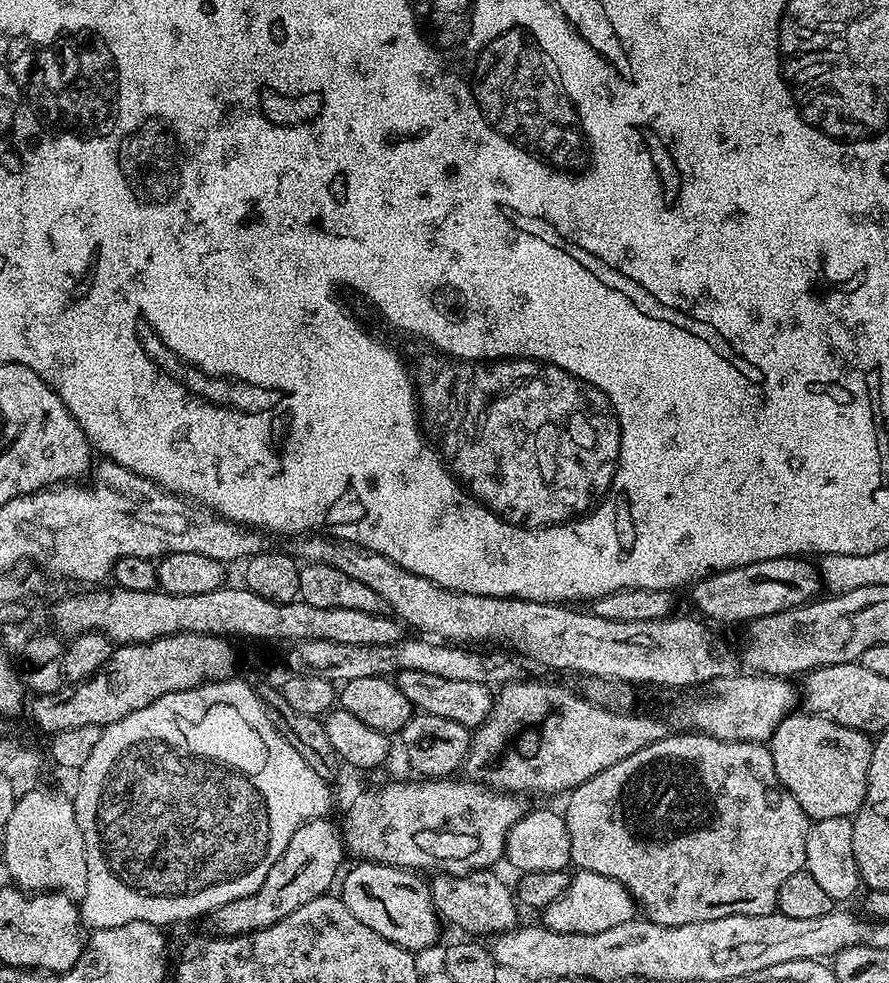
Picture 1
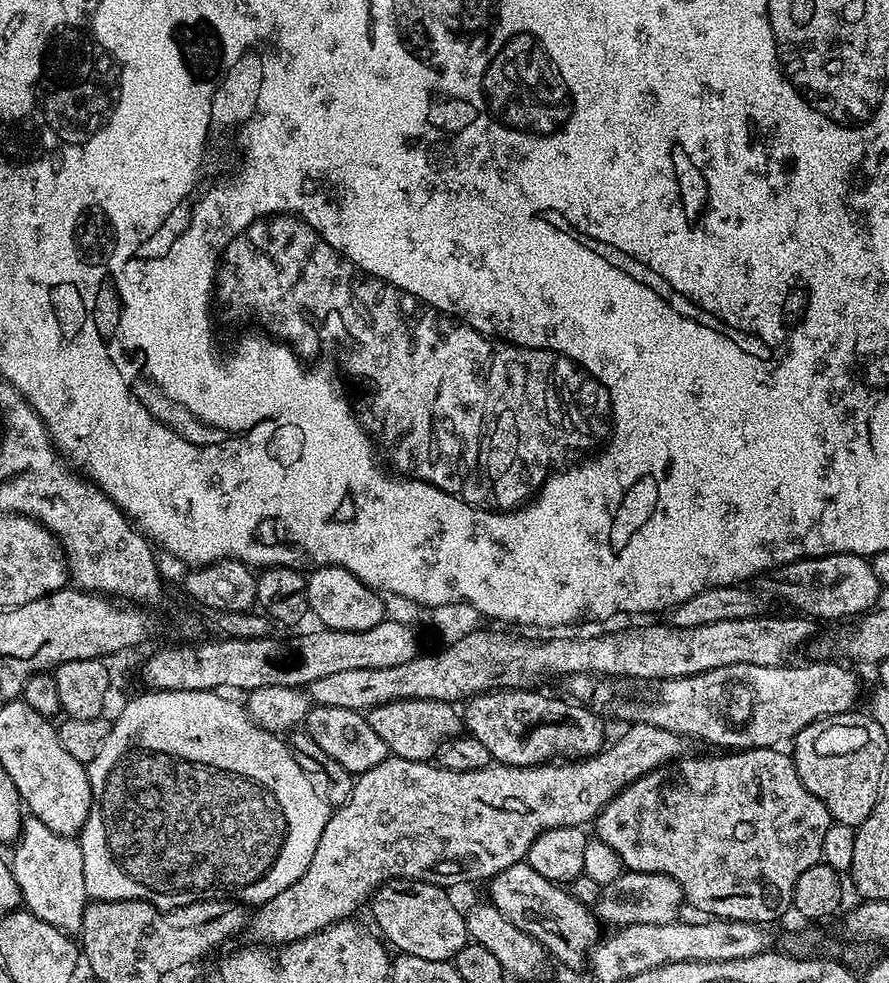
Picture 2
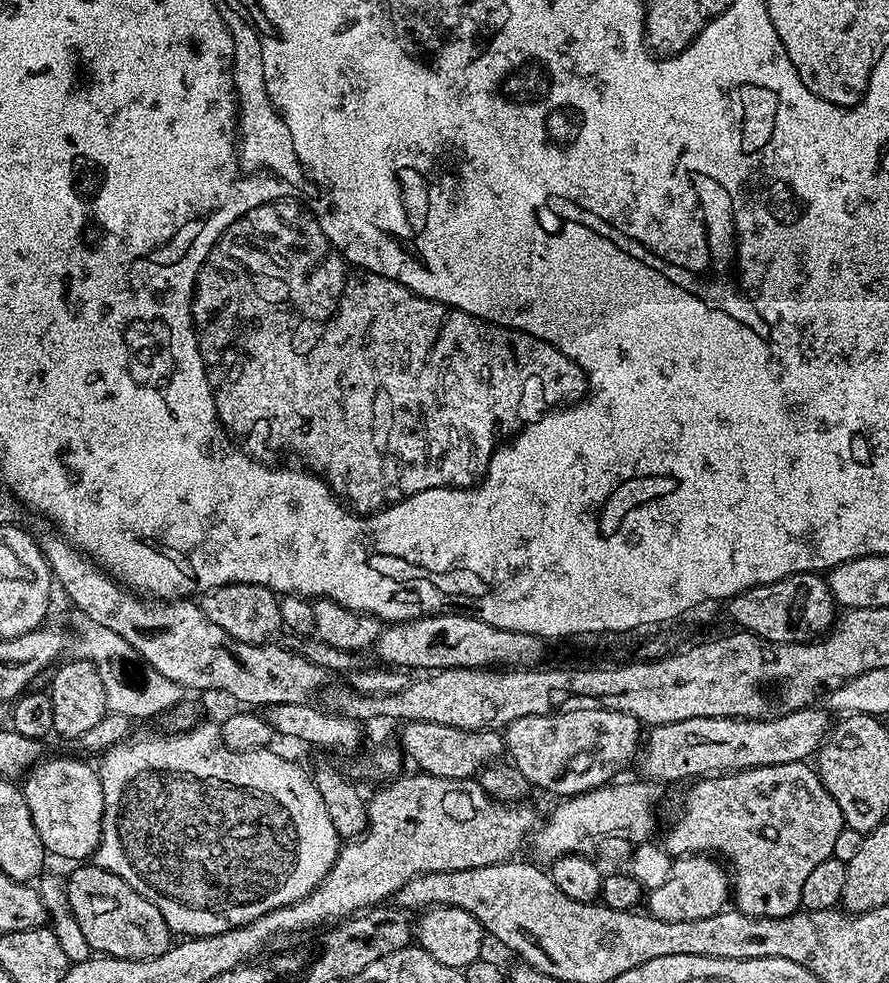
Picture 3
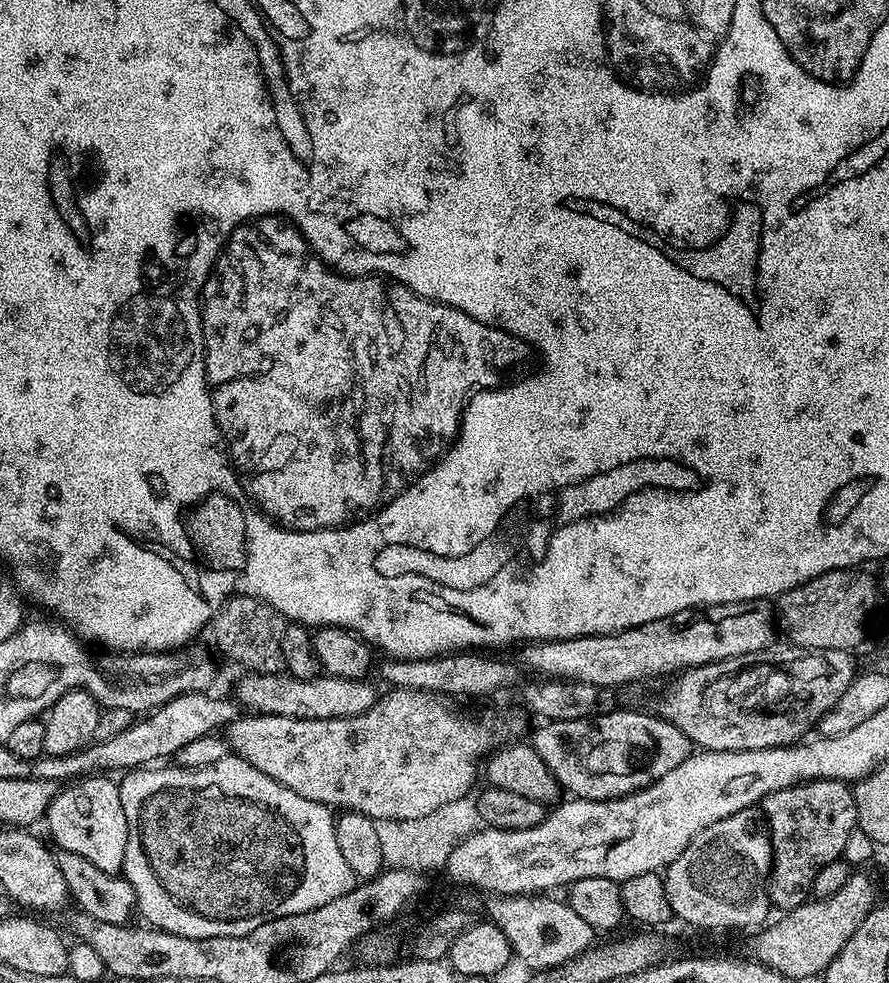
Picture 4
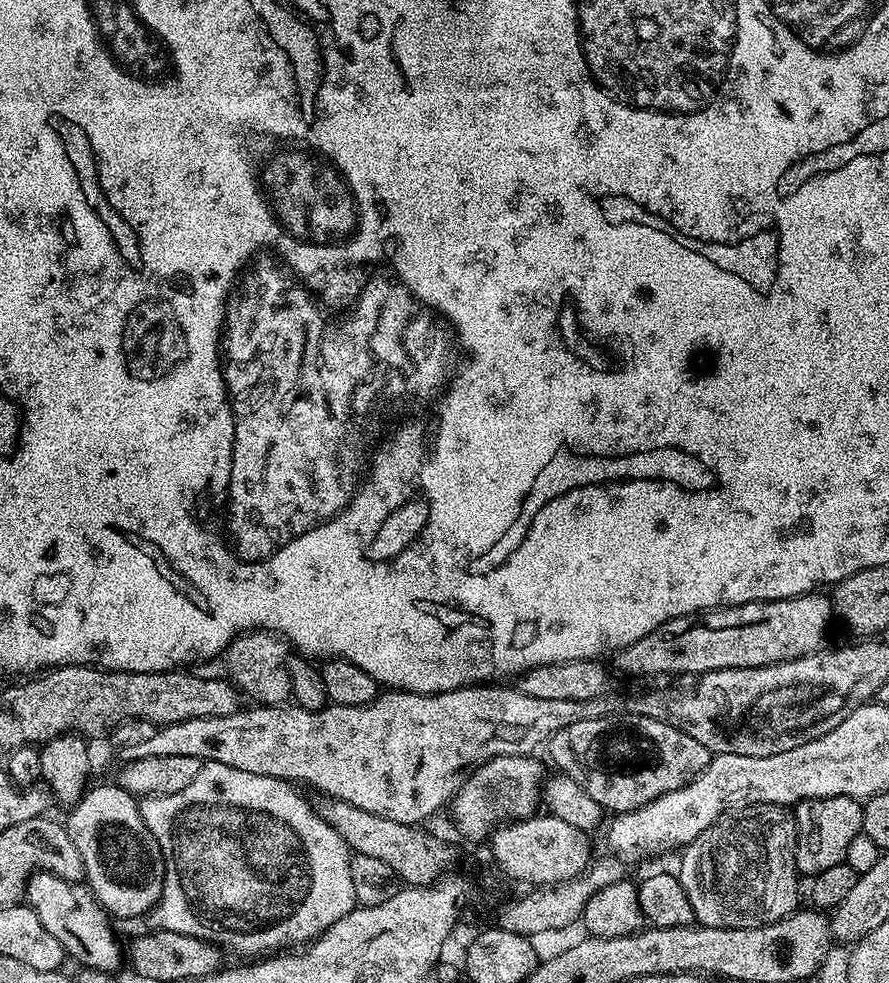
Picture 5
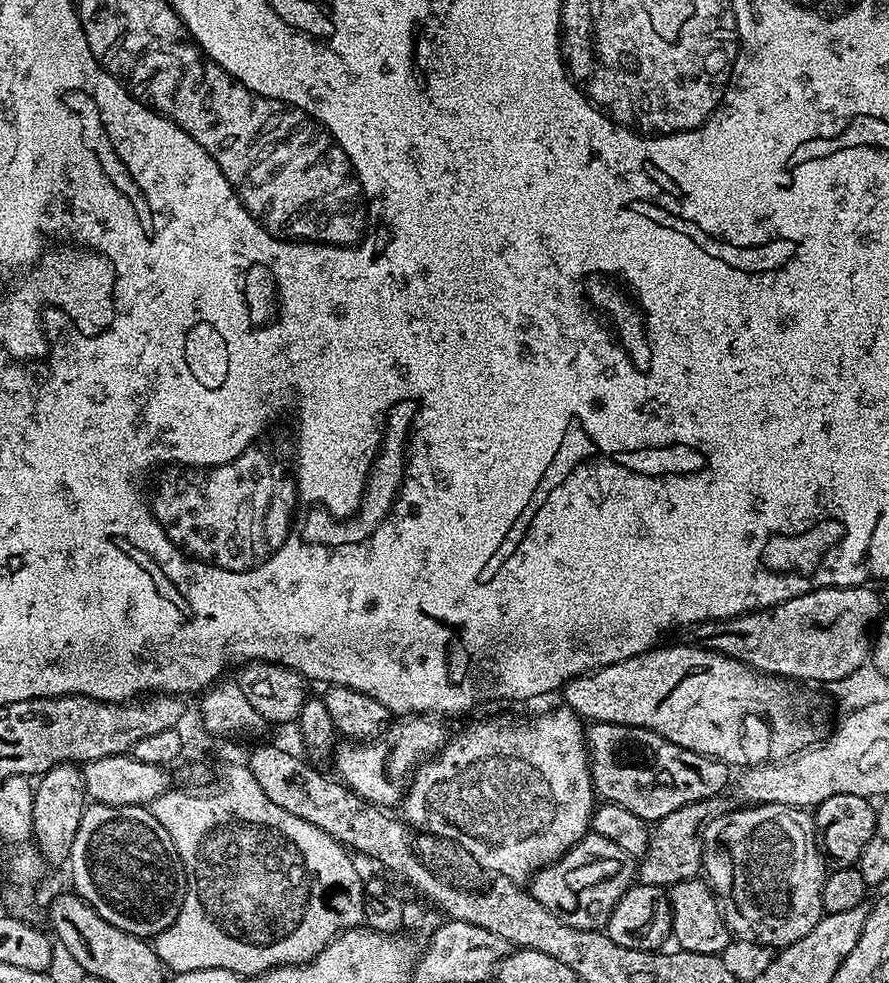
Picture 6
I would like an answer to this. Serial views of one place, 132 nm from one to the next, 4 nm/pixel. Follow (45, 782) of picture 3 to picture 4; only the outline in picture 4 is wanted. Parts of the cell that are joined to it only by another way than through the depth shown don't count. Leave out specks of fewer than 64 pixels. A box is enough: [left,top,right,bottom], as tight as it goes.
[47,774,128,874]

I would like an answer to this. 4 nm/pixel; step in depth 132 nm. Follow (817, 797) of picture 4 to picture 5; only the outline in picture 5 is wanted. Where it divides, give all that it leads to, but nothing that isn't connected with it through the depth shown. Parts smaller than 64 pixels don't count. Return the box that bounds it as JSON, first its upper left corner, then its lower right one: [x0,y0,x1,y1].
[794,796,864,878]

